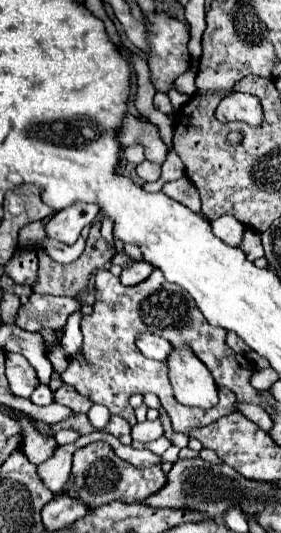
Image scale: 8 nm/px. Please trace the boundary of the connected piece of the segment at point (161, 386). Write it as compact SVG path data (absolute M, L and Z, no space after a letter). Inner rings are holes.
M156 268L144 282L136 286L124 286L116 276L108 270L98 270L96 276L96 300L94 300L94 314L82 318L82 334L84 342L76 356L70 360L70 366L62 372L62 382L72 384L80 394L90 396L96 404L106 406L112 414L124 416L126 420L134 422L134 408L130 408L132 394L152 392L160 398L164 410L170 416L170 422L176 432L190 434L192 430L204 428L218 420L220 416L232 414L238 402L256 404L260 398L260 390L254 390L250 384L252 366L242 360L226 344L226 330L214 328L206 322L206 318L196 310L196 302L188 298L188 292L182 286L170 284L162 272ZM140 334L156 334L166 338L172 346L190 348L210 370L220 388L220 402L212 410L200 408L186 408L174 397L172 386L168 379L168 366L163 362L148 359L138 350L136 338Z

